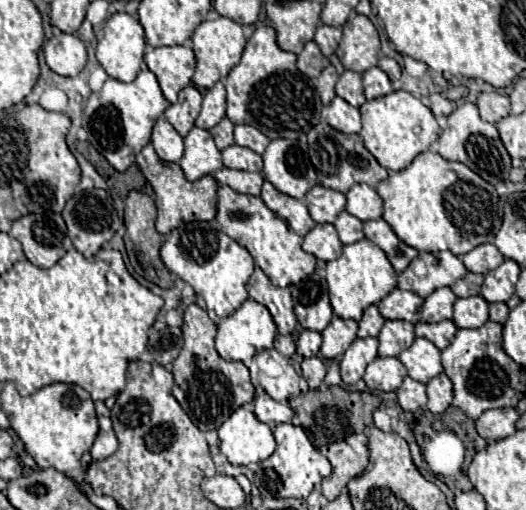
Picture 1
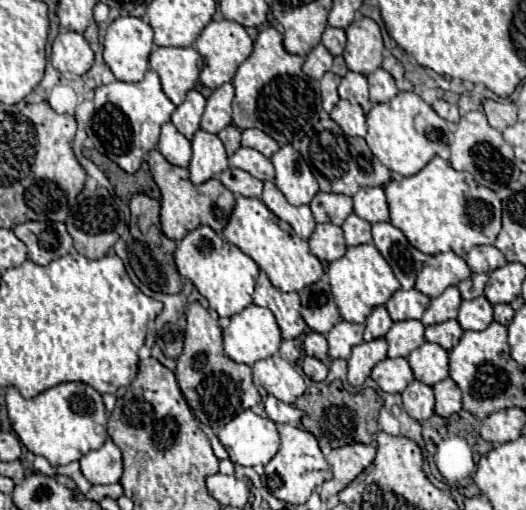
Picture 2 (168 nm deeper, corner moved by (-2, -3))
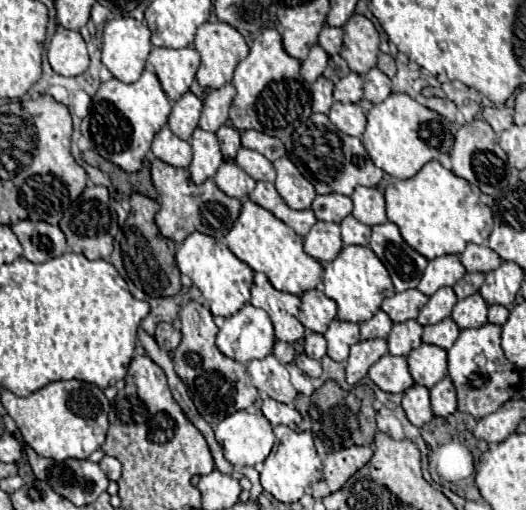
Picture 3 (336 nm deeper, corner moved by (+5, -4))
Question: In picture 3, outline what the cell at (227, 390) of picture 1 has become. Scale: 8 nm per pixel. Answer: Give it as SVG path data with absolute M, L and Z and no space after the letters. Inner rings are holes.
M189 301L187 305L181 307L179 319L183 323L183 327L181 327L183 339L181 339L179 347L173 353L175 373L187 385L189 395L191 395L199 415L209 425L215 425L215 423L223 421L227 415L231 415L235 411L249 409L255 403L257 393L249 385L247 367L243 363L237 363L233 359L225 357L217 349L217 345L215 345L217 327L213 323L211 311L207 307L203 307L201 303L197 303L197 301Z

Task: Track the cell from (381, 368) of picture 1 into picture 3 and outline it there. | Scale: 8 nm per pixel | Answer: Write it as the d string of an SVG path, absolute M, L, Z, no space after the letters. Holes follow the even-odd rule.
M383 355L371 369L369 379L385 393L403 393L413 385L405 357Z

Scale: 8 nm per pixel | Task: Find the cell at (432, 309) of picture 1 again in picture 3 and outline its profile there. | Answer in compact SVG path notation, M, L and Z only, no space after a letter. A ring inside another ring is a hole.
M441 287L435 295L429 297L429 301L427 301L427 305L421 309L417 321L419 321L421 325L439 323L439 321L443 321L445 317L451 315L455 303L457 303L457 297L455 297L453 289L451 289L451 287Z

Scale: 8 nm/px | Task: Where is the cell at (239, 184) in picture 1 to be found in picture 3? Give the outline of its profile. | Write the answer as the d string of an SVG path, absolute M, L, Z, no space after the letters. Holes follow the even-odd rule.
M225 161L217 169L217 175L213 181L217 183L217 187L223 193L227 193L229 197L235 197L235 199L245 199L255 189L255 181L235 161Z

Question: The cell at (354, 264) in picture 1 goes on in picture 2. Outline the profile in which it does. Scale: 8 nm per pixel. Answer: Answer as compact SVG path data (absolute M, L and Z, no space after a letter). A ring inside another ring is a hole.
M360 244L348 248L342 258L334 260L328 266L328 276L342 318L356 324L362 324L376 306L384 306L388 298L396 290L400 290L400 282L396 280L390 264L380 256L374 244Z

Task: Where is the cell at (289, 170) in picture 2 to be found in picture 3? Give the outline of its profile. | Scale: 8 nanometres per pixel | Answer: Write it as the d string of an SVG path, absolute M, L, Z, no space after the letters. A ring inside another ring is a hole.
M289 157L273 161L273 167L277 171L275 189L283 197L283 201L291 209L309 209L311 201L317 195L313 185L299 173L299 169L289 161Z

